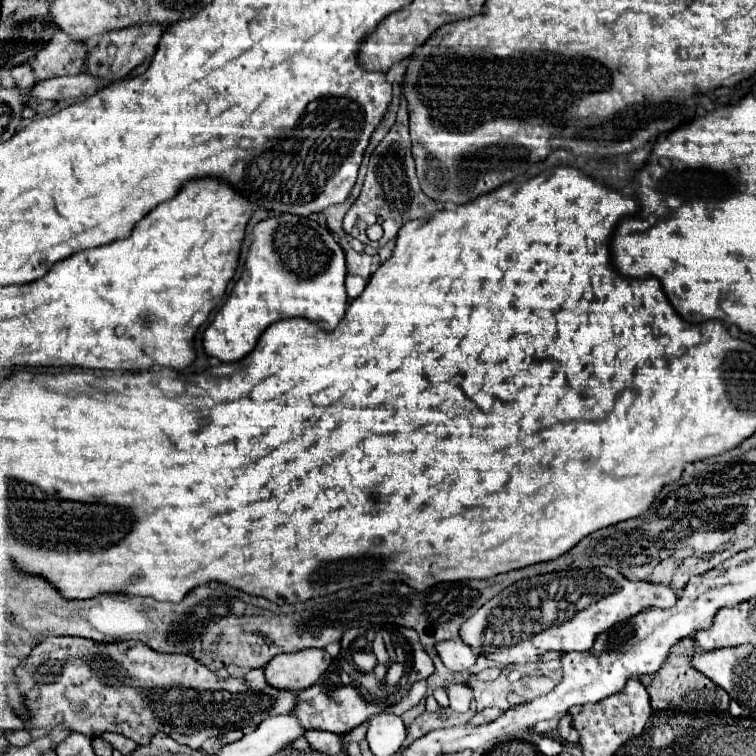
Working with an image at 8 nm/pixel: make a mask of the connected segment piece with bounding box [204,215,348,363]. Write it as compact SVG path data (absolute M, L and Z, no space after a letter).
M278 215L260 221L254 229L246 271L204 331L204 351L224 363L240 361L252 351L268 325L288 317L310 319L324 331L336 329L348 305L344 279L344 251L324 225L298 215Z

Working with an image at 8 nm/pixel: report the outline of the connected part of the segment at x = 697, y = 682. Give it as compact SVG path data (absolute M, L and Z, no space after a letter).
M686 637L684 641L680 641L672 647L668 661L664 661L664 665L656 673L652 673L648 677L638 677L640 683L644 683L646 691L652 695L650 703L654 711L668 709L675 711L728 711L728 703L730 703L728 693L690 665L694 651L696 651L694 639Z

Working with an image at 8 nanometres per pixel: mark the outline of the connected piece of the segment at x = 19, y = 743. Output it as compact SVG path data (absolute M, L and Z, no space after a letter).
M19 729L8 732L6 738L10 745L15 747L23 747L31 740L31 735L27 729Z

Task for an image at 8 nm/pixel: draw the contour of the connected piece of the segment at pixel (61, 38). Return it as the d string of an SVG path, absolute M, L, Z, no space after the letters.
M56 31L48 45L44 45L44 49L40 49L40 53L32 59L32 69L36 79L42 81L60 75L78 75L84 71L84 61L86 41Z

